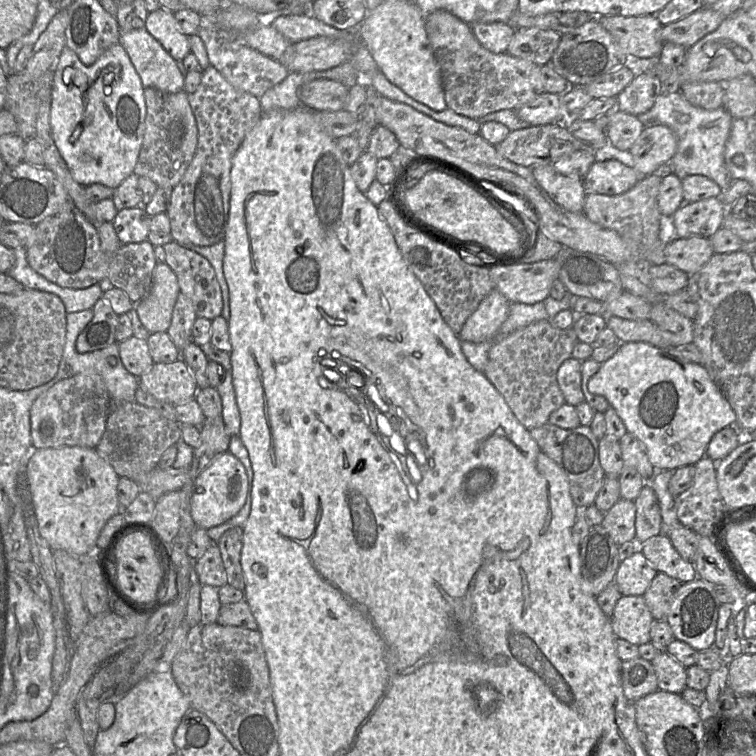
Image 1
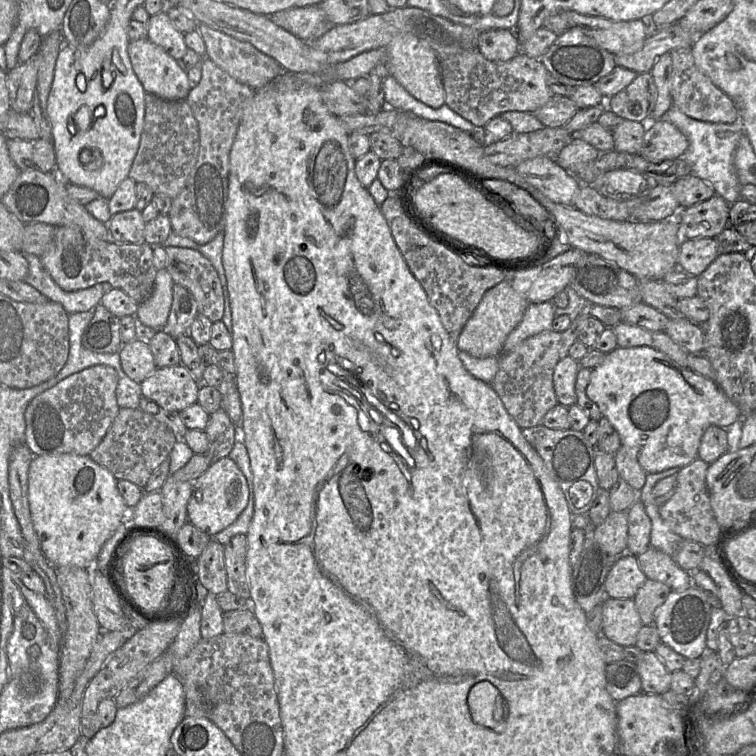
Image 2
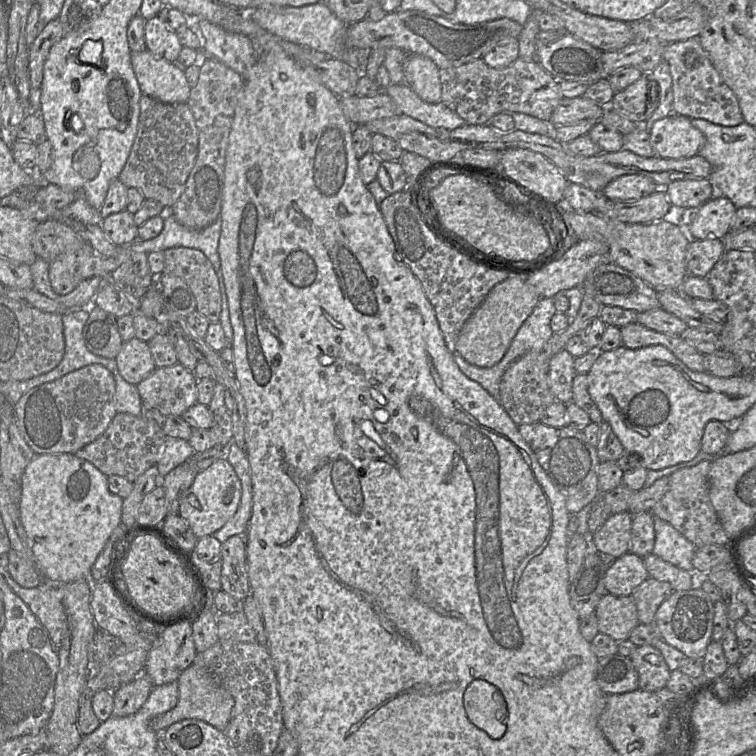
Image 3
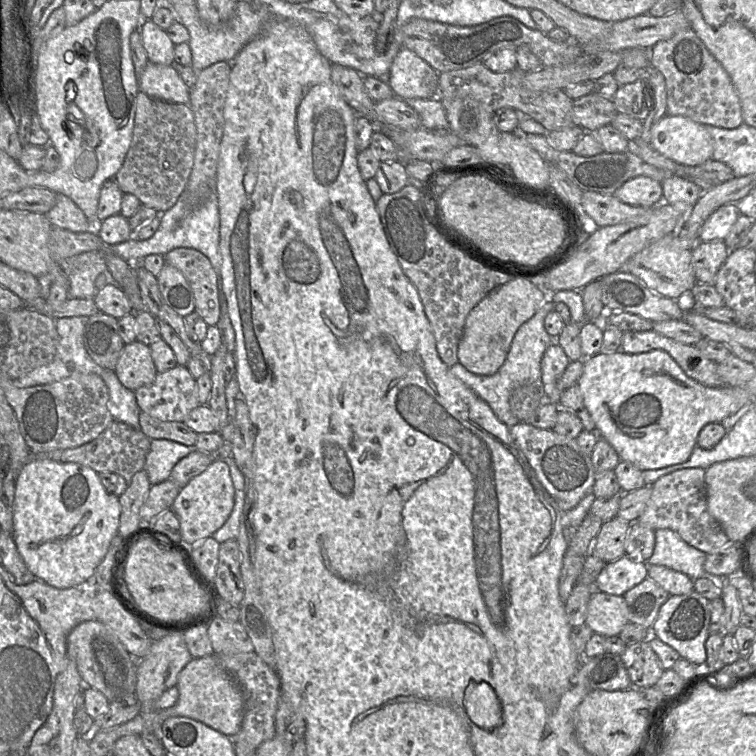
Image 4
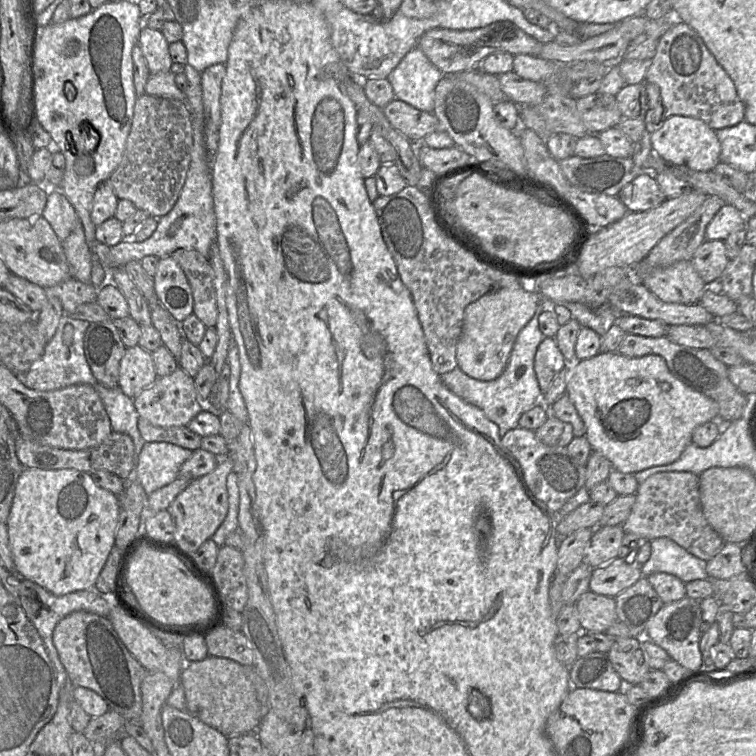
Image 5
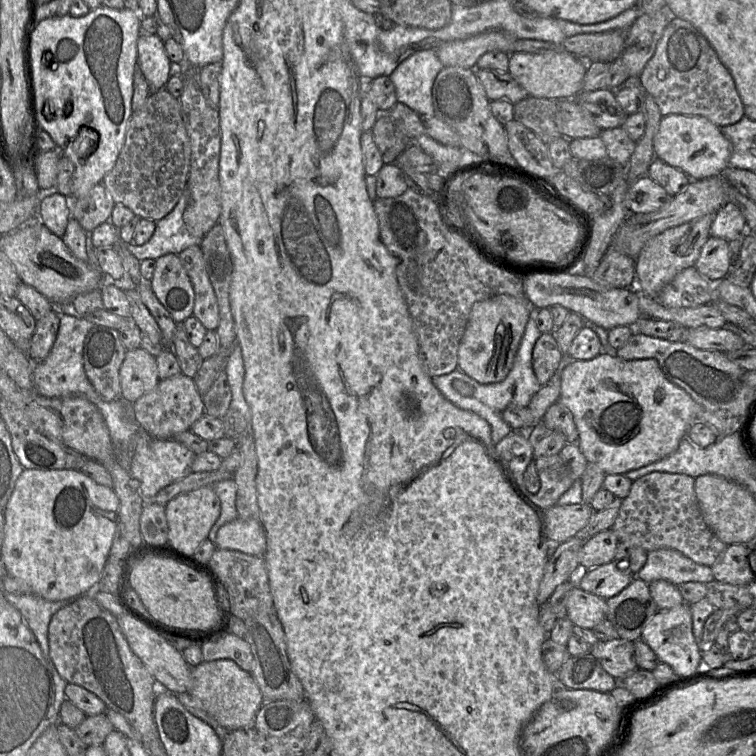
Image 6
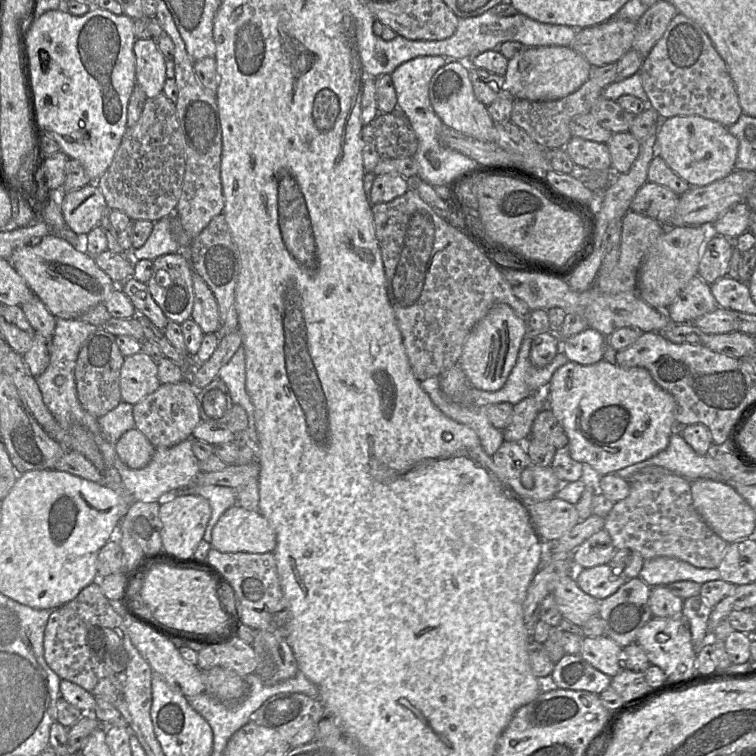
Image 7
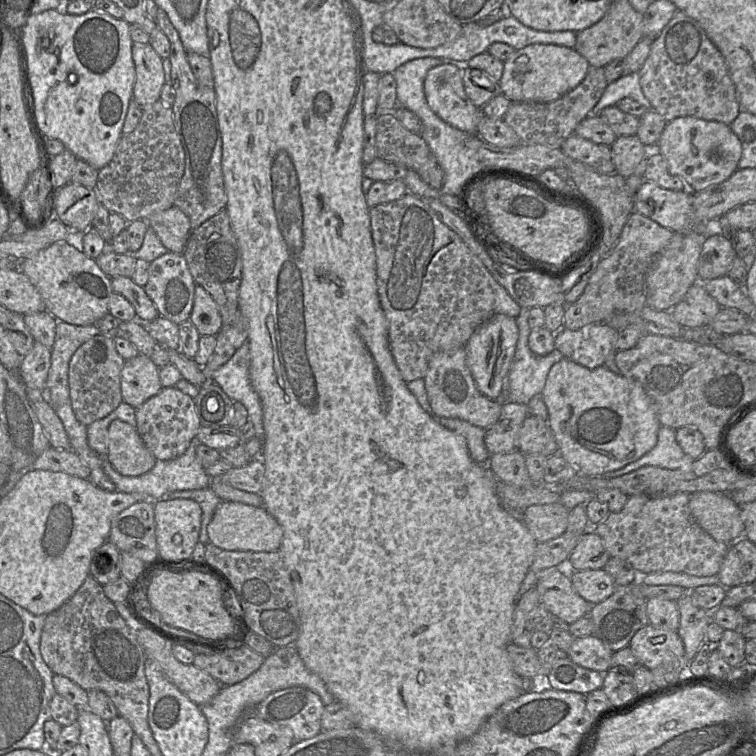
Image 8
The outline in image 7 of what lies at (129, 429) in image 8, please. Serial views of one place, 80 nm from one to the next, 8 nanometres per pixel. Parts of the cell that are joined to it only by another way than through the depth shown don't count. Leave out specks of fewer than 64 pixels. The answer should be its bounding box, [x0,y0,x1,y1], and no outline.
[114,428,155,470]

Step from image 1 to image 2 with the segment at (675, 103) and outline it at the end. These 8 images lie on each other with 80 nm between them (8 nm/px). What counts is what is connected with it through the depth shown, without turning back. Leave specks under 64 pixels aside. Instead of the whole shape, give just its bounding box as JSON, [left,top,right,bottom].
[662,106,744,205]

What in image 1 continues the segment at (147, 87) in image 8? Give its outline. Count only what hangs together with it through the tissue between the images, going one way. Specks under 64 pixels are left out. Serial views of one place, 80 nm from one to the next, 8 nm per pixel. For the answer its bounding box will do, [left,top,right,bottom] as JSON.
[145,7,191,61]

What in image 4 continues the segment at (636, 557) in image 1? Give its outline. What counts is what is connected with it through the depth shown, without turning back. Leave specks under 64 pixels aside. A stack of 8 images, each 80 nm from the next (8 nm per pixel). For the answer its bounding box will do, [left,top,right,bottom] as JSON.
[595,555,647,596]

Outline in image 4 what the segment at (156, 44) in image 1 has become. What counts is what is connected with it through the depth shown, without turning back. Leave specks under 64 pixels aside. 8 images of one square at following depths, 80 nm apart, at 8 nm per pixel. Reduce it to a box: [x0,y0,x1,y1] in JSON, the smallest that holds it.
[138,61,190,104]

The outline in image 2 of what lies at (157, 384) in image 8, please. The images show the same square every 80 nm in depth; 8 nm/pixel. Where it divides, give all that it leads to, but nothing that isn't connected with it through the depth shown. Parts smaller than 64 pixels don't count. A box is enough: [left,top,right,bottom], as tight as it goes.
[119,339,157,383]

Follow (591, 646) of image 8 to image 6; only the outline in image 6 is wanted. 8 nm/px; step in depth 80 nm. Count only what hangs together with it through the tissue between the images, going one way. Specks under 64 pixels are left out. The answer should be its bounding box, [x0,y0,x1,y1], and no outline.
[589,638,638,681]

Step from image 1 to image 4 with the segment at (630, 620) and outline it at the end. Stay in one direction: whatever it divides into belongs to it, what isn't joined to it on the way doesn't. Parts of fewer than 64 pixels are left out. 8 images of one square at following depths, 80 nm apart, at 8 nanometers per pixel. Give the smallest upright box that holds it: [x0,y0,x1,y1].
[585,592,628,637]

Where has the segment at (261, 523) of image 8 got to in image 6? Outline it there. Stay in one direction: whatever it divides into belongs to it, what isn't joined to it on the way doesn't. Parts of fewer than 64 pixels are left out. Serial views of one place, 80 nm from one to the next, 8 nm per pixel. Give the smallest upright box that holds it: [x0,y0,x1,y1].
[215,518,267,557]

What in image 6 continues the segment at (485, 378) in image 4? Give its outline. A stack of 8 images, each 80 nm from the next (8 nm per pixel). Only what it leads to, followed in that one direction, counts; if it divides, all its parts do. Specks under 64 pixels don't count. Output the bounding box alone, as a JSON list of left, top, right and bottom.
[431,307,542,445]

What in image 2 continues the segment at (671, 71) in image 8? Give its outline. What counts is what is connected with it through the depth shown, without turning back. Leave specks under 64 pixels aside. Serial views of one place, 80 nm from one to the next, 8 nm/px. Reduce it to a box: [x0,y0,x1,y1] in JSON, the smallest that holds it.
[670,48,739,123]

